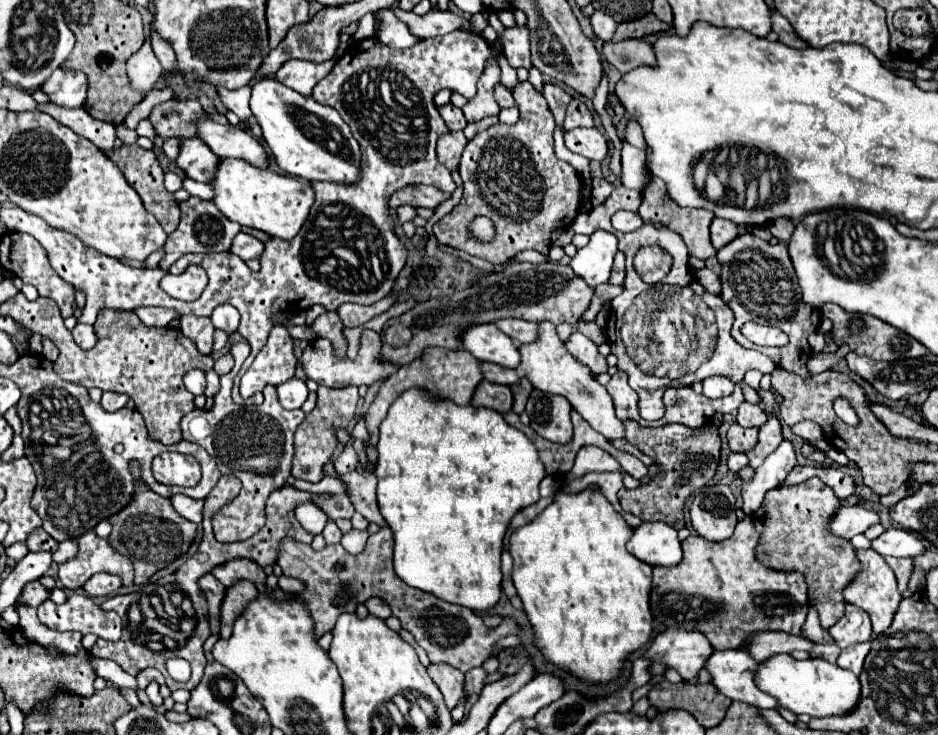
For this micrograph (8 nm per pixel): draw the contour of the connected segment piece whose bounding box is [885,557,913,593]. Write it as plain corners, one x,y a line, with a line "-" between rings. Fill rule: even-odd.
887,557
885,559
887,565
893,569
895,577
897,577
897,583
899,583
899,591
903,593
907,589
907,583
909,583
909,577
913,573
913,559
895,559
895,557

